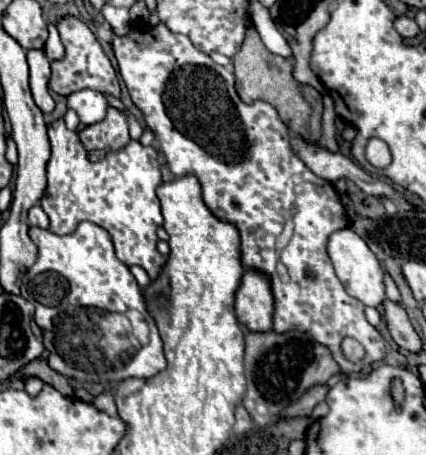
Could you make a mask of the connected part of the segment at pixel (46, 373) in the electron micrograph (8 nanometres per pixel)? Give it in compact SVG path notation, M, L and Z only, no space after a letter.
M35 359L35 361L27 363L23 369L19 369L17 375L19 375L23 381L27 381L27 379L31 379L31 377L39 377L43 383L51 385L51 387L57 389L61 395L73 397L73 389L69 387L67 379L65 379L65 377L59 377L59 373L55 373L55 371L47 365L47 361Z

